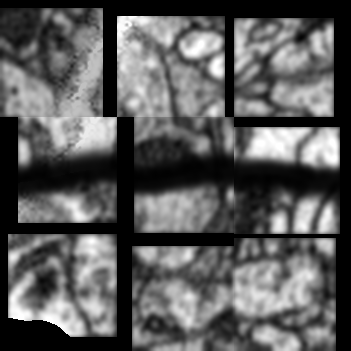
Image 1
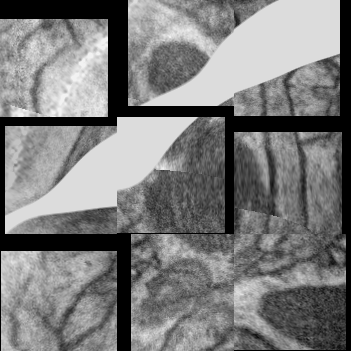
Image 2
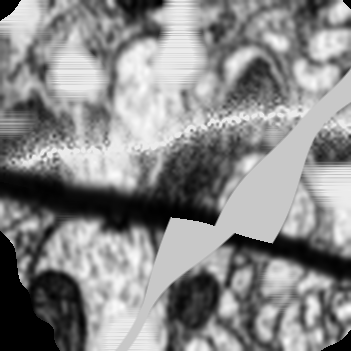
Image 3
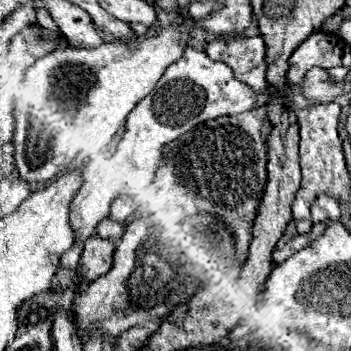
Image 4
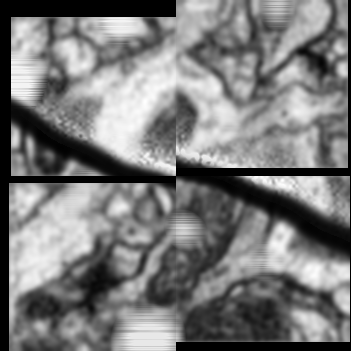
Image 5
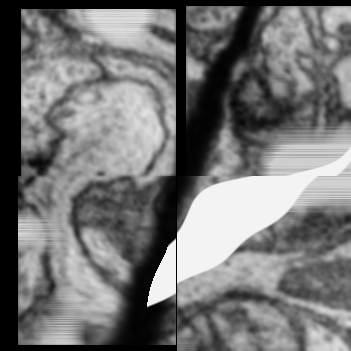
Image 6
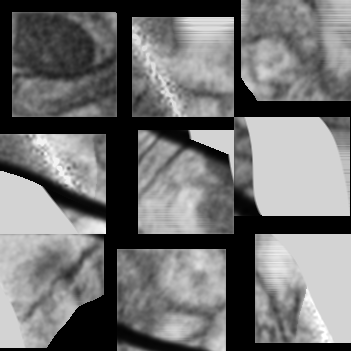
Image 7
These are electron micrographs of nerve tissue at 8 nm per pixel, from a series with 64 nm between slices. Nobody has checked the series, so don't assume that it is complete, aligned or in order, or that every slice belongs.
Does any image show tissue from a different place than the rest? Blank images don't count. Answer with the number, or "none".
3

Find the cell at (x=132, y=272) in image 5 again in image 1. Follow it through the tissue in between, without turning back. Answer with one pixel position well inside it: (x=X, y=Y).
(x=250, y=246)

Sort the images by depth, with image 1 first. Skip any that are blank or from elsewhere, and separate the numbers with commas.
1, 6, 7, 2, 4, 5

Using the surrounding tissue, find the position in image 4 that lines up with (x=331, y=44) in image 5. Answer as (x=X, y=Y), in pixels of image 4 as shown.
(x=346, y=21)

